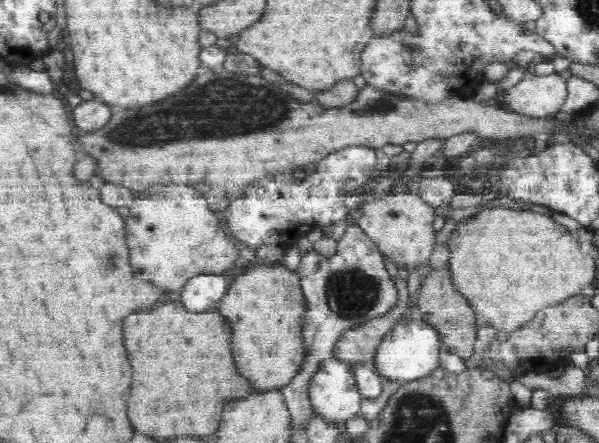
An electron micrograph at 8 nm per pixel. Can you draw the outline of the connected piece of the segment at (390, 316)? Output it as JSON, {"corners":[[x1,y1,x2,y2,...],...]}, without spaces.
{"corners":[[399,284,396,306,386,314,374,316,362,324,356,324,348,330,342,330,338,334,338,340,334,340,330,354,342,362,369,362,377,353,378,344,386,332,396,322,403,320,403,312,407,307,409,297,408,288]]}

